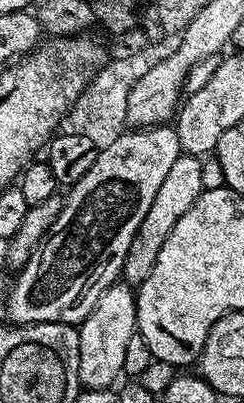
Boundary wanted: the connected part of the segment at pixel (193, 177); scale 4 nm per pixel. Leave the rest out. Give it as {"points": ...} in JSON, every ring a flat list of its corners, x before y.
{"points":[[182,155,175,159,171,171,167,171,167,179,163,179,163,187,155,194,151,203,151,211,147,211,147,219,139,223,139,231,127,251,123,277,126,282,140,283,151,275,155,267,155,259,159,259,159,251,163,251,163,243,167,243,167,235,179,223,179,219,197,201,197,196,204,190,202,158]]}

